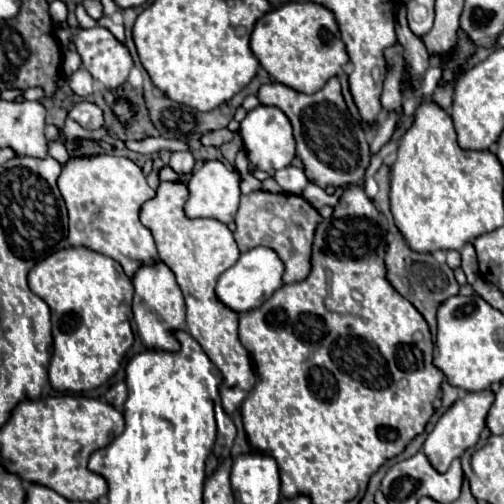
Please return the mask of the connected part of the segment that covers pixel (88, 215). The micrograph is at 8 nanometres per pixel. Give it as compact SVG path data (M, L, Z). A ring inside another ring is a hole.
M90 156L90 158L72 158L62 166L62 174L58 180L58 188L62 192L62 198L66 202L68 208L68 216L70 216L70 226L68 226L68 242L70 246L84 246L90 248L94 252L100 252L104 256L114 258L116 262L120 262L120 266L124 268L124 272L132 278L134 272L144 266L144 264L154 264L158 262L158 254L156 254L156 244L154 238L150 234L148 228L142 226L138 214L144 202L152 200L156 196L156 192L146 184L146 178L142 174L142 170L128 158L116 158L116 156ZM96 210L102 210L102 216L96 216Z

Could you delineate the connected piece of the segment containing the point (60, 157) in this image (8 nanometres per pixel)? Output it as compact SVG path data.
M52 142L50 148L48 148L48 152L50 152L50 156L56 158L60 164L70 158L70 152L68 152L68 148L66 148L62 142Z

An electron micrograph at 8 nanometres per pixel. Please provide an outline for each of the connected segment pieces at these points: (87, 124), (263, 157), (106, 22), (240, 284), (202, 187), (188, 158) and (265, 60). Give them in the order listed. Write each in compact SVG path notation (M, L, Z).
M86 100L74 104L72 110L68 112L68 118L78 122L86 130L98 130L98 128L104 126L102 110L94 102L86 102Z
M260 104L258 108L250 110L248 116L240 122L240 136L242 136L248 160L264 172L274 172L274 170L286 168L296 154L290 120L286 118L286 114L280 108L274 108L274 106Z
M114 12L112 16L104 16L104 18L100 18L100 20L96 20L96 24L98 26L102 26L102 28L106 28L106 30L110 30L120 42L124 42L124 26L122 26L122 12Z
M258 246L254 250L248 250L246 254L242 254L238 258L238 262L228 268L216 284L216 298L230 310L242 314L248 310L254 310L256 306L262 306L280 286L282 286L282 274L284 274L284 264L282 260L276 256L276 252L272 252L270 248Z
M204 162L198 170L194 170L188 180L188 200L184 204L184 214L188 218L216 218L224 224L232 222L240 202L240 182L238 174L232 168L226 168L222 162Z
M174 152L168 162L168 166L178 174L190 174L194 170L194 164L196 164L196 160L190 152Z
M290 2L264 14L250 36L250 50L272 80L304 94L320 90L348 62L334 14L316 2Z

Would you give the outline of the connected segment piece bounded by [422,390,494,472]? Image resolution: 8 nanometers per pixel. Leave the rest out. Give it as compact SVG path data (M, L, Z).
M484 390L484 392L466 392L460 400L456 400L436 422L434 430L428 434L422 452L428 454L428 462L432 462L432 468L444 472L452 464L454 458L460 458L468 448L472 448L478 442L480 432L486 426L486 414L494 402L494 394Z

